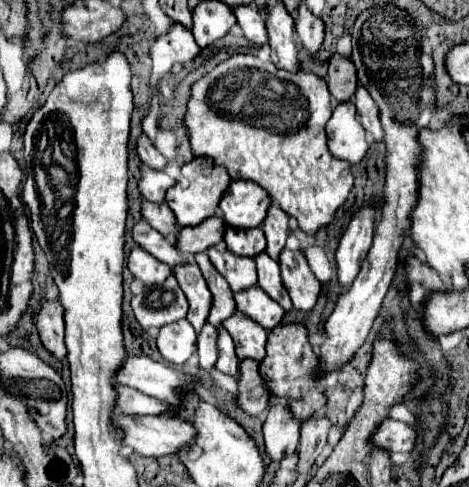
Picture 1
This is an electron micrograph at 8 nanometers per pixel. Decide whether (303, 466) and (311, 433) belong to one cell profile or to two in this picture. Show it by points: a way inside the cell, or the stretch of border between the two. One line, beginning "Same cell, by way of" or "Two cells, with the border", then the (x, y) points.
Same cell, by way of (309, 450)

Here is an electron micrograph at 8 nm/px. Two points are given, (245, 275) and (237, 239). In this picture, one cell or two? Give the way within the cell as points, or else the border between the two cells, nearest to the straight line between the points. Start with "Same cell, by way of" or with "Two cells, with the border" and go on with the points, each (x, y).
Two cells, with the border (228, 250), (232, 254), (238, 256), (247, 256), (250, 258), (254, 258)

